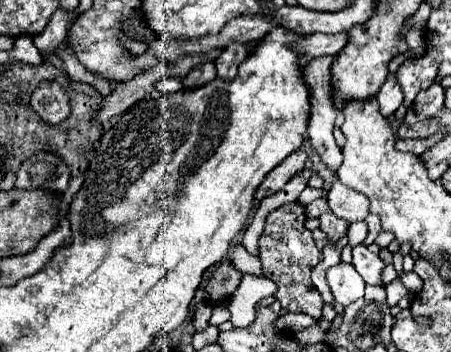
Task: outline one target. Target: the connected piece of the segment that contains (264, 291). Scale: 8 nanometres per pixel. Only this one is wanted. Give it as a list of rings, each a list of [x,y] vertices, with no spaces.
[[[243,274],[243,280],[235,292],[235,296],[229,302],[231,322],[235,328],[245,328],[251,320],[255,320],[255,306],[259,300],[273,296],[277,290],[275,282],[263,278],[263,276],[251,276]]]

